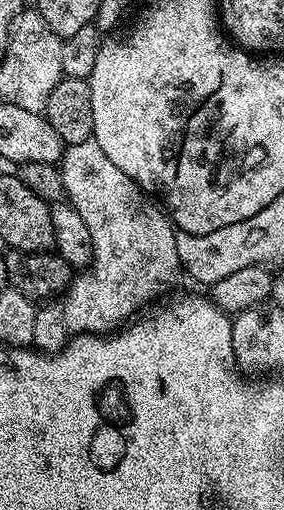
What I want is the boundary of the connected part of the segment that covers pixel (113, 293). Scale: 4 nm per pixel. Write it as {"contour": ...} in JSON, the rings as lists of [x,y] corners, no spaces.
{"contour":[[[90,139],[68,146],[61,154],[59,168],[68,204],[72,205],[75,211],[79,211],[79,219],[83,219],[83,223],[87,225],[93,244],[93,260],[88,270],[90,273],[78,272],[63,294],[65,322],[73,335],[108,335],[122,323],[128,322],[142,306],[152,302],[152,297],[160,289],[180,283],[183,270],[179,263],[179,250],[175,248],[178,230],[160,208],[157,210],[145,205],[146,198],[139,192],[139,186],[130,177],[123,175],[123,171],[119,171],[119,167],[115,167],[111,159],[107,159],[103,147],[99,147],[97,141]]]}

